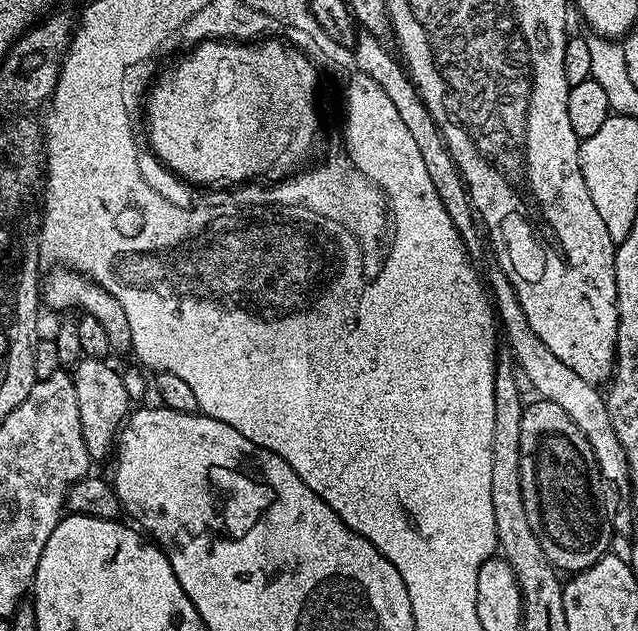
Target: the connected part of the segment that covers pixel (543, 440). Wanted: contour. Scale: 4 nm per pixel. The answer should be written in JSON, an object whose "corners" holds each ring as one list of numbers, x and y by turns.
{"corners":[[534,400,522,411,520,420,520,472,522,499,528,524,544,548,544,556,559,571,586,570,611,549,609,525,602,523,594,507,590,481,595,481,596,467,588,440,568,420,568,412,555,402]]}

